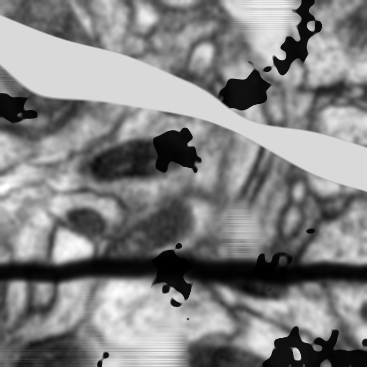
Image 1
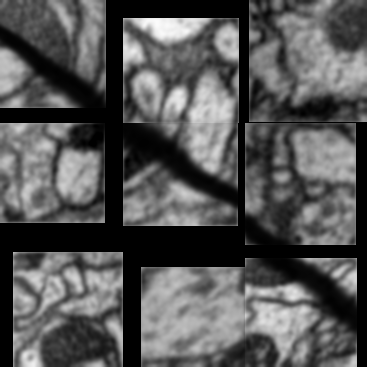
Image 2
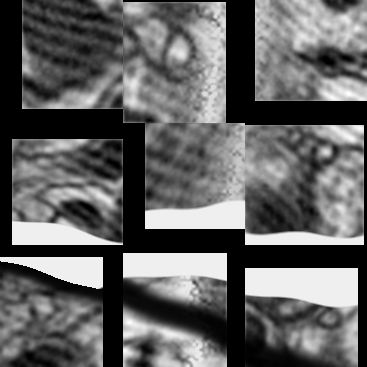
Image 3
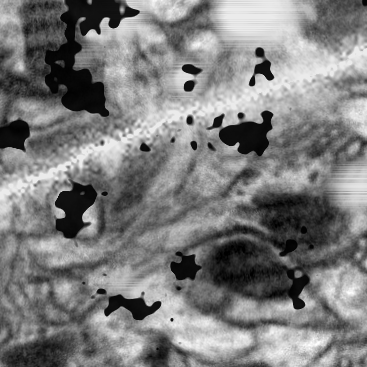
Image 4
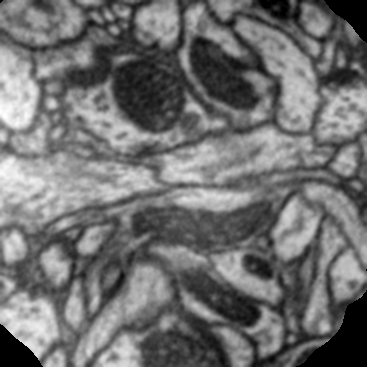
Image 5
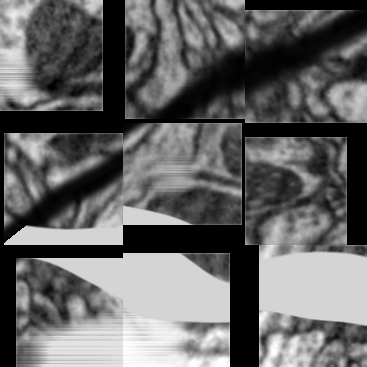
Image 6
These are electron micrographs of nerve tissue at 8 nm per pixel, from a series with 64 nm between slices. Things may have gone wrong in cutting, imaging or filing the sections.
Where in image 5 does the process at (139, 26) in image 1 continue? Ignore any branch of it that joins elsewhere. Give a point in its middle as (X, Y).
(76, 315)

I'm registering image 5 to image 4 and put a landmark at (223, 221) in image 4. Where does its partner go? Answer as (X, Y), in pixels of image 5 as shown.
(214, 122)

